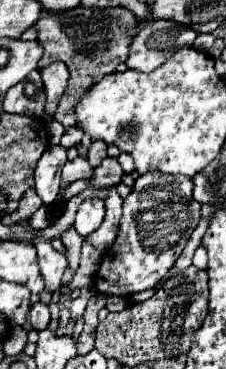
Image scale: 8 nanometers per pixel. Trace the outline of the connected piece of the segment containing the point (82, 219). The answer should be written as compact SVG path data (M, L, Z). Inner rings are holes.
M99 197L85 199L85 201L79 205L79 211L77 211L77 217L75 217L75 231L77 231L81 237L87 237L87 235L93 233L97 227L101 227L103 217L105 217L103 199L99 199Z

